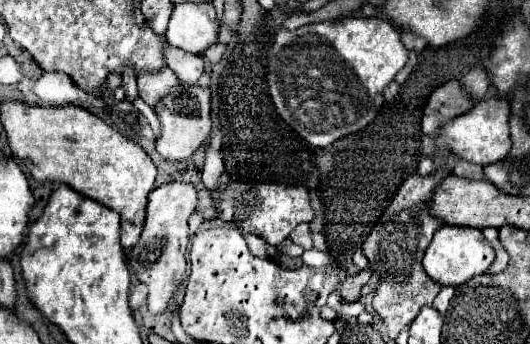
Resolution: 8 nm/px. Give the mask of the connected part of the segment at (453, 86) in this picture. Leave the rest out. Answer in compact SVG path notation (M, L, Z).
M458 80L446 82L444 86L436 88L430 94L430 98L428 98L426 106L424 106L422 132L430 134L430 136L436 134L438 128L444 122L448 122L448 120L452 120L452 118L468 112L472 106L474 106L474 102L462 90L462 86L460 86Z

